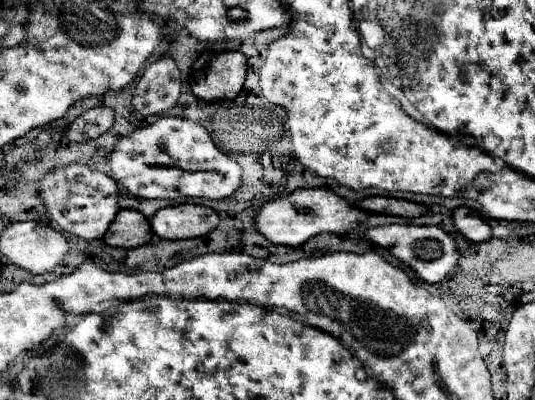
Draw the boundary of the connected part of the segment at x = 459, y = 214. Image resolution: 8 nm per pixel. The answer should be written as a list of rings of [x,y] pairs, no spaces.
[[[459,207],[453,211],[453,221],[455,227],[469,239],[475,243],[483,243],[489,241],[493,237],[493,231],[489,227],[489,223],[473,209],[469,207]]]

